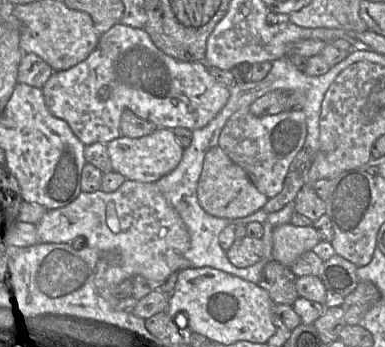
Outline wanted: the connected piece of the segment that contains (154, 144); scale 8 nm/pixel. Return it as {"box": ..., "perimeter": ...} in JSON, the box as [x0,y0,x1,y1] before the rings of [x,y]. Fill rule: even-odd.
{"box":[107,128,184,182],"perimeter":[[[158,128],[152,134],[140,138],[120,136],[107,143],[107,149],[113,171],[121,173],[127,180],[142,182],[156,182],[174,170],[184,150],[173,131],[168,128]]]}

